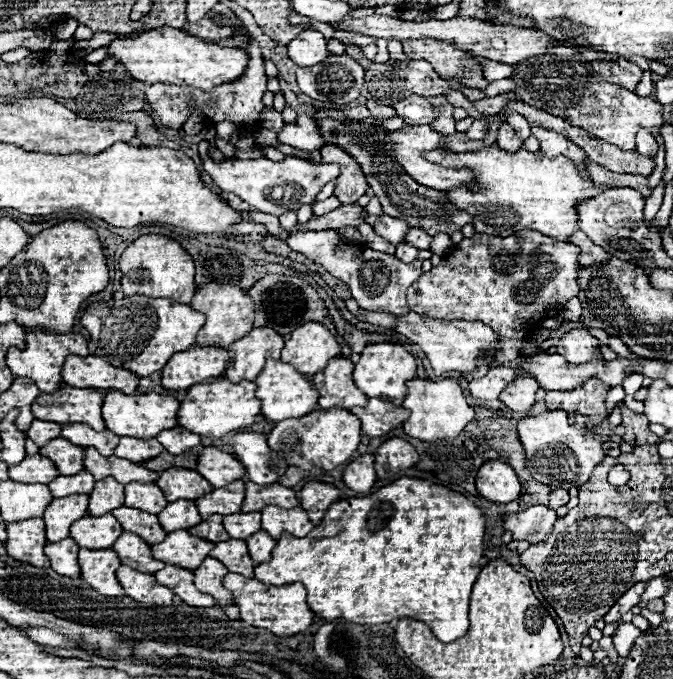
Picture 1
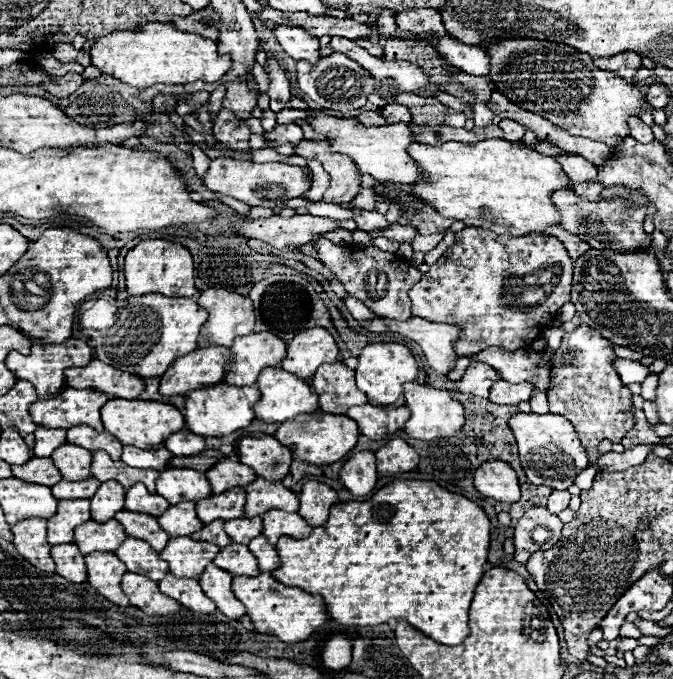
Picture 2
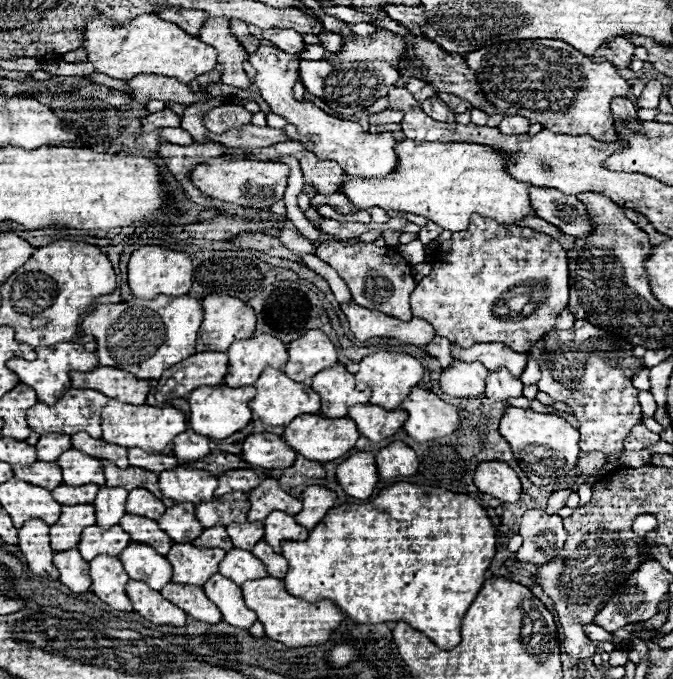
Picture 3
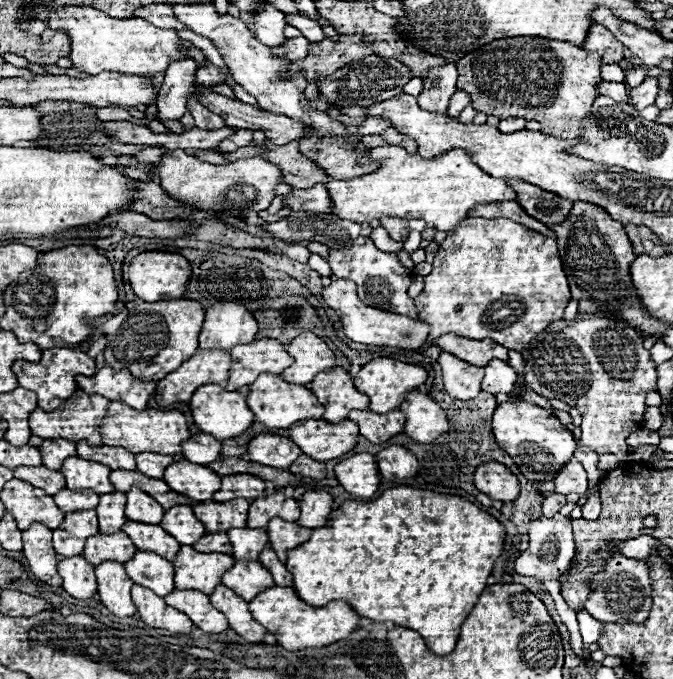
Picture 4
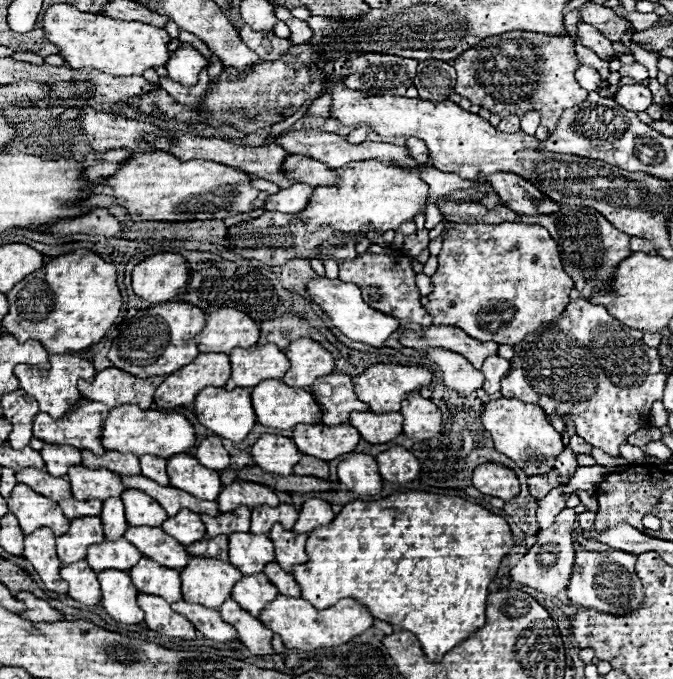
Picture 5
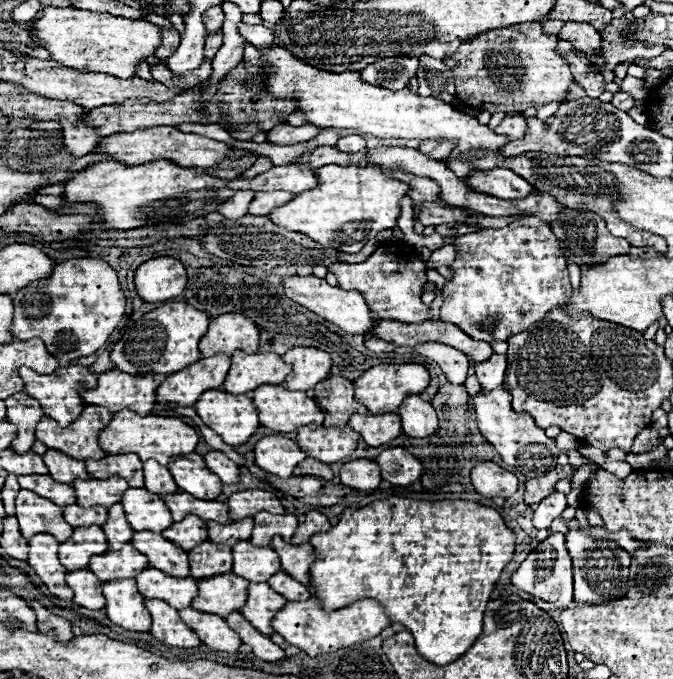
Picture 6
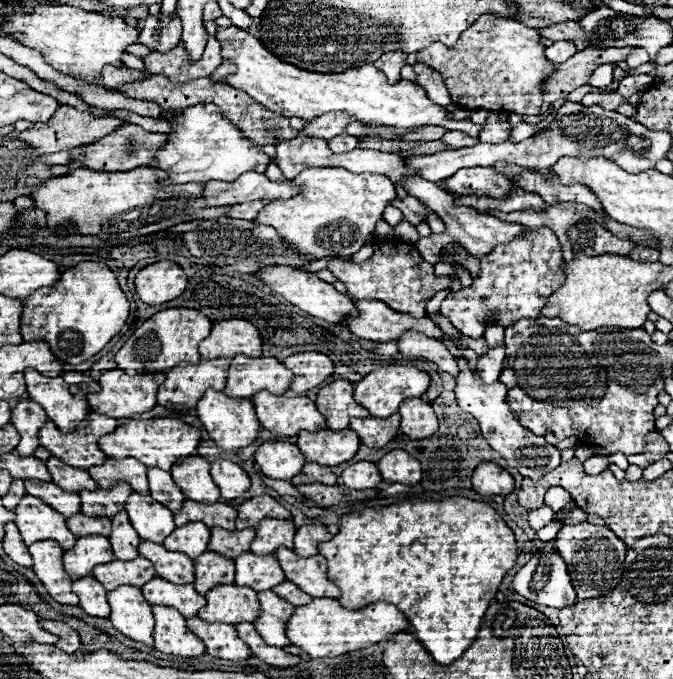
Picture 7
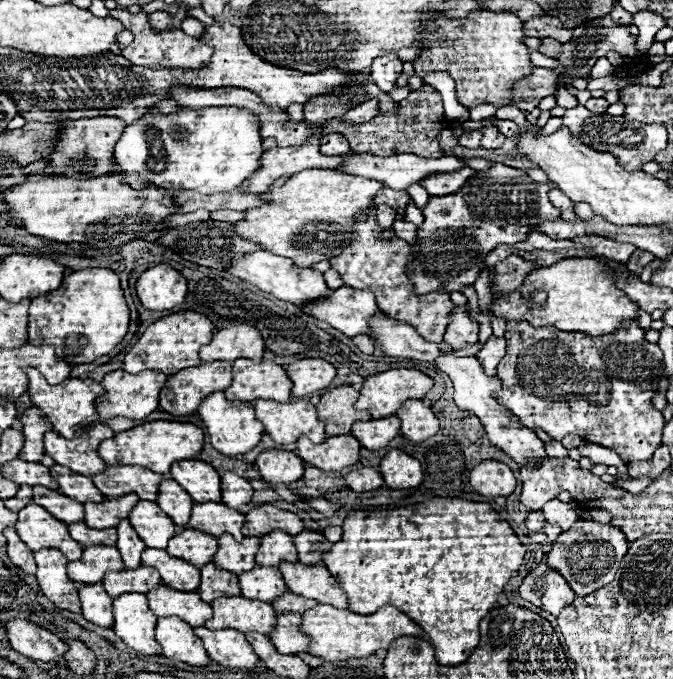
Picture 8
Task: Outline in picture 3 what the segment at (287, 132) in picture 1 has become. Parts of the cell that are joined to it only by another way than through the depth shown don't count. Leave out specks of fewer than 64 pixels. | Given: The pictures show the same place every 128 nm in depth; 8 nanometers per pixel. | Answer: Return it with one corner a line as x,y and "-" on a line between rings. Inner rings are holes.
244,126
244,130
230,130
228,134
208,134
208,140
224,144
228,148
232,146
246,146
246,148
266,148
278,142
288,140
280,130
274,128
258,128
258,126

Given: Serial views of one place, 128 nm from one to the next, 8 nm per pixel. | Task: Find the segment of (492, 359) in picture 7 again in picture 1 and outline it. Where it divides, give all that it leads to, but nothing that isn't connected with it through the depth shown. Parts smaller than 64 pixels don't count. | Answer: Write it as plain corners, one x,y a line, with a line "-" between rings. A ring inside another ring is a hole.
518,376
516,382
512,386
508,386
508,390
504,390
504,394
500,394
500,402
504,402
514,412
526,414
534,406
536,392
538,392
538,382
534,378

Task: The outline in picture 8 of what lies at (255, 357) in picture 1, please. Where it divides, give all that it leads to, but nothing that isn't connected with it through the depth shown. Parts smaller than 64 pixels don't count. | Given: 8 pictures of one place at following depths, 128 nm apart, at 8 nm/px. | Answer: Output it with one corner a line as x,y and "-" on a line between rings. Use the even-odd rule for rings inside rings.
238,358
232,366
234,380
232,386
224,390
228,400
254,402
258,398
288,402
292,382
286,370
274,362
258,362
254,364
248,358

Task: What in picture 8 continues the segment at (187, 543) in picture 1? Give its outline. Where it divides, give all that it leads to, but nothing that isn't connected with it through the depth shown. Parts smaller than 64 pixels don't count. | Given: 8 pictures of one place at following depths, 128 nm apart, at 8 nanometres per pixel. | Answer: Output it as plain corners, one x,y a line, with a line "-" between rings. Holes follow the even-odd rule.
224,596
212,602
214,616
206,620
210,630
240,630
240,632
260,632
272,634
276,626
276,612
268,602
248,600
242,596

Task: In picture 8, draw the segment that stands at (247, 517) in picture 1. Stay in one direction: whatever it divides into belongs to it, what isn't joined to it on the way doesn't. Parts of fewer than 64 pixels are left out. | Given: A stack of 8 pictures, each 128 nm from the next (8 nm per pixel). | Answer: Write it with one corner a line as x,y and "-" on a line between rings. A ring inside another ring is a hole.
256,566
254,570
240,574
240,588
244,598
256,598
262,602
274,602
288,590
280,570
264,566

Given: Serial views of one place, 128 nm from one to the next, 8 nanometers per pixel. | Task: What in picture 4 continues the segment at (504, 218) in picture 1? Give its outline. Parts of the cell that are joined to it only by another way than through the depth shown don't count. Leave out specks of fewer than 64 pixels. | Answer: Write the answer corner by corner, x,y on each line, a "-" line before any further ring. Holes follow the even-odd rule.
380,146
364,156
364,162
374,160
378,160
380,166
372,174
328,182
326,190
332,200
332,214
360,224
370,224
384,216
398,216
404,220
420,218
442,232
448,232
466,218
474,204
516,200
516,194
504,180
484,174
474,162
470,162
470,156
464,150
450,150
434,160
426,160
418,154
408,154
400,146

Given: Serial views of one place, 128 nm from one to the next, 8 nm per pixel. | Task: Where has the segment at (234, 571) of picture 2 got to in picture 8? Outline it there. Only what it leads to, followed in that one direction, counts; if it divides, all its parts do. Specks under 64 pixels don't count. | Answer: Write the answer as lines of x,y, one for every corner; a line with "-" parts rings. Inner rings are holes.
278,614
276,630
270,634
276,650
280,654
300,654
308,652
310,640
308,634
300,634
300,614

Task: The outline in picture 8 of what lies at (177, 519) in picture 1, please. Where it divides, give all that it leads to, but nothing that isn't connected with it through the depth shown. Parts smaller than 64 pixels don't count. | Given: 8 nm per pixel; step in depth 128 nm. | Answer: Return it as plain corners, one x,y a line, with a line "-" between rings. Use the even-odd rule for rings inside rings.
182,530
178,532
170,542
166,552
174,558
184,558
192,562
192,566
202,568
208,562
212,562
214,554
218,550
218,542
214,536
204,534
200,530

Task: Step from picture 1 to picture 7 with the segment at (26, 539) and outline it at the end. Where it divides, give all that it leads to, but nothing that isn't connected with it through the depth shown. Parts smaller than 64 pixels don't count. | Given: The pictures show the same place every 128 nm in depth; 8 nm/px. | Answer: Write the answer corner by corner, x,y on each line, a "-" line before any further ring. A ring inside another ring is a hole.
34,542
30,546
30,554
34,558
32,570
46,586
48,594
60,604
78,606
78,598
72,592
72,578
62,568
64,550
60,550
56,542

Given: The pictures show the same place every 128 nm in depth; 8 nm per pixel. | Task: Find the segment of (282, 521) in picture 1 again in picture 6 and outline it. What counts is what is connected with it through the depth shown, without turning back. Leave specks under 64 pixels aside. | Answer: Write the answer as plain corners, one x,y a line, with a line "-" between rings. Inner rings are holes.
274,538
272,540
272,548
278,552
280,560
282,560
282,570
292,576
294,580
298,580
304,586
312,586
310,582
310,566
314,562
314,550
310,544
302,544
302,546
294,546
284,542
282,538

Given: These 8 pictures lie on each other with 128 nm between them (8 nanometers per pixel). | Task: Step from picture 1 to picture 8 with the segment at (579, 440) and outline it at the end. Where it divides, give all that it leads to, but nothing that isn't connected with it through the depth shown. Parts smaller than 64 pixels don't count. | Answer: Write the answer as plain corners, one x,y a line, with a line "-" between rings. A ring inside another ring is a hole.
442,352
440,358
436,358
434,366
444,370
450,376
450,380
454,384
454,402
458,404
458,408
470,410
472,414
476,414
480,418
480,422
484,424
486,434
494,446
504,450
512,460
540,460
546,456
544,442
534,434
534,430
528,430
510,410
506,410
504,406
500,406
496,402
492,392
500,390
502,382
498,378
488,378
484,374
484,366
476,360
476,356
456,356
454,352
452,354

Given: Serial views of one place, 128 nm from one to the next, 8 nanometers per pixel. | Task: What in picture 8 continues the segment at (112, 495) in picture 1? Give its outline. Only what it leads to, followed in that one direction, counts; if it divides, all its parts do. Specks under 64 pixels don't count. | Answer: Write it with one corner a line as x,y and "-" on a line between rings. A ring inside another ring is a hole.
128,520
120,522
118,526
118,544
116,548
122,554
122,560
126,564
128,570
136,570
136,566
140,566
140,556
146,550
144,542
140,542
138,534
132,530
132,526
128,526

